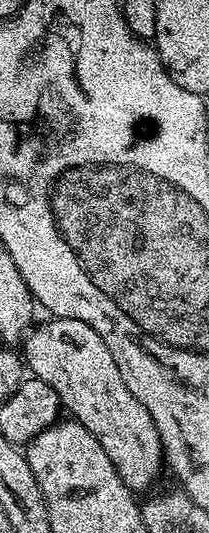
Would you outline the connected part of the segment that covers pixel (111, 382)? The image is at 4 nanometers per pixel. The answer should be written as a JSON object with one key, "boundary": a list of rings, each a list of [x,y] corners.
{"boundary":[[[57,317],[47,319],[44,325],[36,324],[28,332],[25,340],[21,345],[21,353],[25,358],[25,365],[34,376],[40,377],[53,391],[57,391],[60,406],[67,409],[74,420],[80,421],[81,424],[95,436],[97,443],[105,447],[105,455],[113,459],[113,467],[117,467],[117,475],[121,475],[123,482],[133,491],[147,489],[159,477],[159,468],[165,465],[165,450],[163,447],[163,436],[157,431],[153,419],[138,399],[125,387],[125,379],[121,379],[121,371],[109,355],[109,347],[105,347],[105,339],[80,321]]]}

